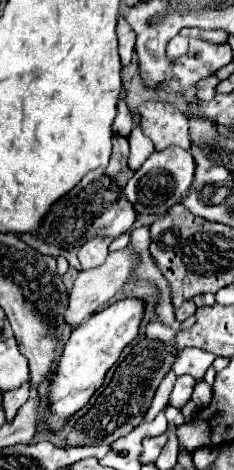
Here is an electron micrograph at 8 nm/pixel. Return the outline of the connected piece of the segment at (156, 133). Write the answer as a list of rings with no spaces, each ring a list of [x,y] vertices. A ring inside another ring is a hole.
[[[144,102],[138,108],[140,122],[144,136],[154,142],[156,150],[164,150],[168,146],[190,148],[188,136],[188,120],[182,112],[172,108],[168,102]]]

